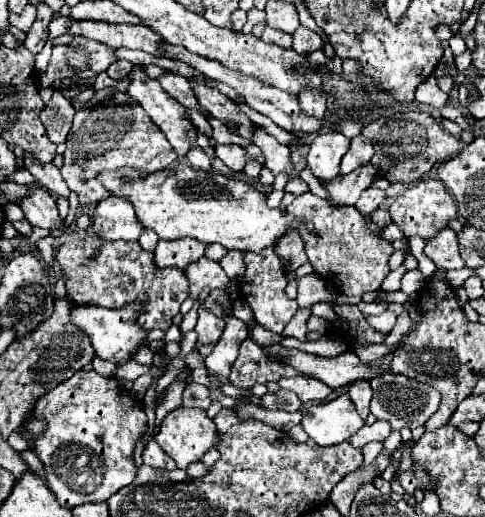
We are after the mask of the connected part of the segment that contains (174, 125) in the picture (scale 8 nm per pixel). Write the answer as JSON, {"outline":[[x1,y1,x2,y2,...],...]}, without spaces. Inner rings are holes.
{"outline":[[133,65,131,77,131,97,141,103,153,123,165,133,175,153,179,157,185,157,191,145,197,141,197,129,185,115,185,107,179,101,173,101,173,97,169,97,155,79,145,77,137,65]]}

